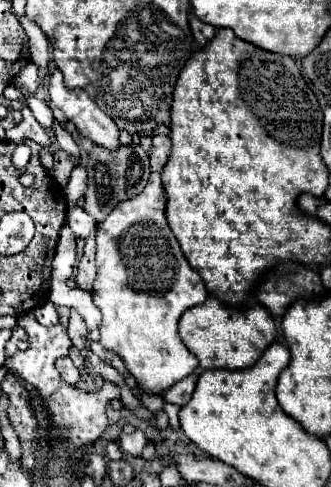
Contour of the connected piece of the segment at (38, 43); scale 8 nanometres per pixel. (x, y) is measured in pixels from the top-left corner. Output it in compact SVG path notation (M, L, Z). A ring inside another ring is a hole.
M23 17L21 25L25 29L25 33L29 35L29 47L31 47L31 61L39 67L39 69L47 69L49 65L49 41L45 37L45 33L41 31L41 27L37 27L37 23L33 23L31 19Z

